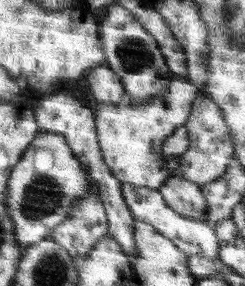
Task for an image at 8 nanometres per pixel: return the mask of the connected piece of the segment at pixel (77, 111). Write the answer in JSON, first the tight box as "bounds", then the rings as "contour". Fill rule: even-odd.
{"bounds":[36,89,135,262],"contour":[[[59,89],[39,101],[39,104],[36,105],[36,113],[42,131],[60,132],[66,138],[66,141],[69,142],[74,156],[78,157],[78,160],[82,161],[82,164],[87,168],[92,185],[101,201],[104,202],[105,213],[108,215],[109,232],[112,237],[116,238],[119,245],[123,247],[127,257],[133,262],[135,250],[132,221],[134,221],[135,217],[132,215],[132,211],[128,209],[124,197],[122,197],[121,181],[118,181],[116,176],[110,171],[101,154],[95,124],[95,111],[80,102],[68,89]]]}

